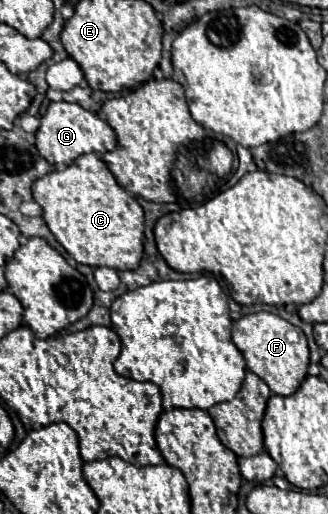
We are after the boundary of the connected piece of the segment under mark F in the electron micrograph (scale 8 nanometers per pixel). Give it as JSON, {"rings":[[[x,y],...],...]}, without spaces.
{"rings":[[[266,311],[244,315],[232,323],[232,341],[244,355],[246,367],[252,373],[256,373],[262,381],[266,381],[272,393],[282,397],[292,395],[304,381],[306,369],[310,363],[306,337],[302,329],[290,325],[282,317],[274,313],[266,313]]]}

